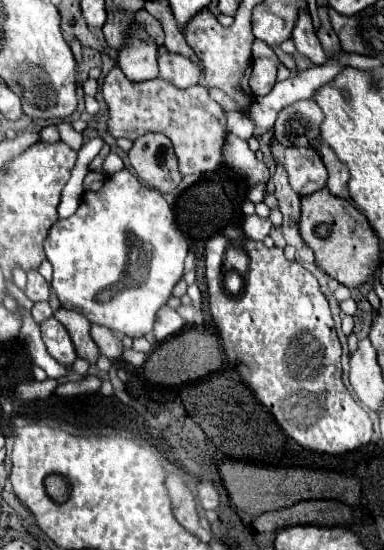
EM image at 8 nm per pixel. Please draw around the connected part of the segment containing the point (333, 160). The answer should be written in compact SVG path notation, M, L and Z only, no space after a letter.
M319 138L319 154L329 170L329 182L327 182L327 188L333 196L339 196L339 198L345 198L351 202L349 198L349 190L347 190L347 182L349 182L349 170L347 166L335 156L335 152Z

